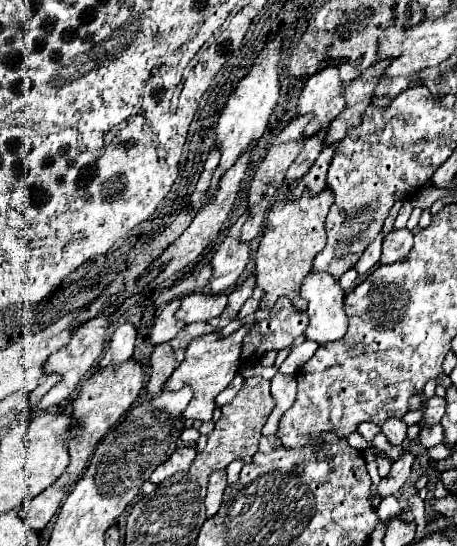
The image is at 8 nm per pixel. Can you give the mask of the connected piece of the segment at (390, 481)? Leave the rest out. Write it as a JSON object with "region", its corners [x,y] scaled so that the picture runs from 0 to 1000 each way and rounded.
{"region":[[[888,824],[862,850],[858,850],[858,861],[845,875],[836,875],[836,883],[827,886],[827,905],[832,908],[849,908],[849,905],[867,905],[893,879],[893,868],[897,868],[897,857],[906,850],[906,832],[897,824]]]}

